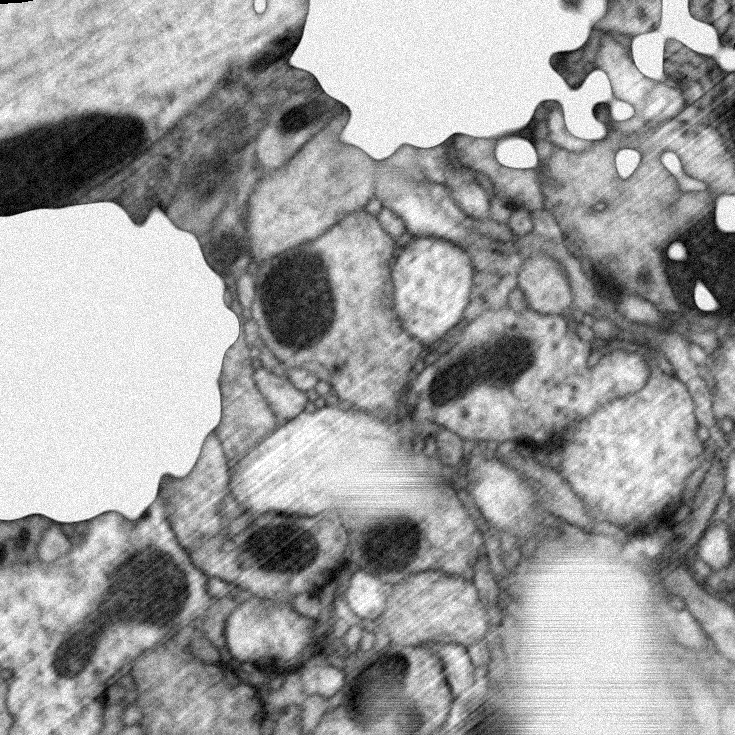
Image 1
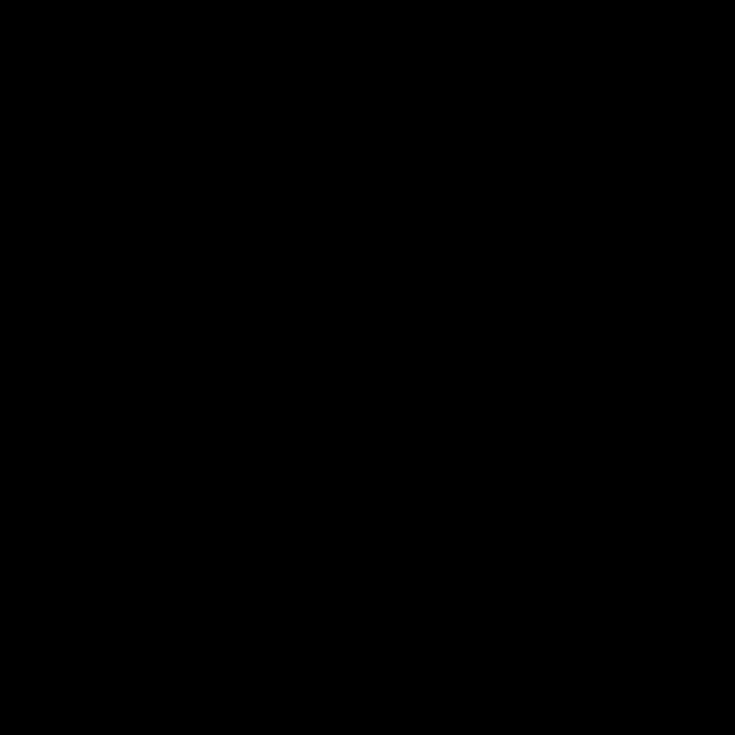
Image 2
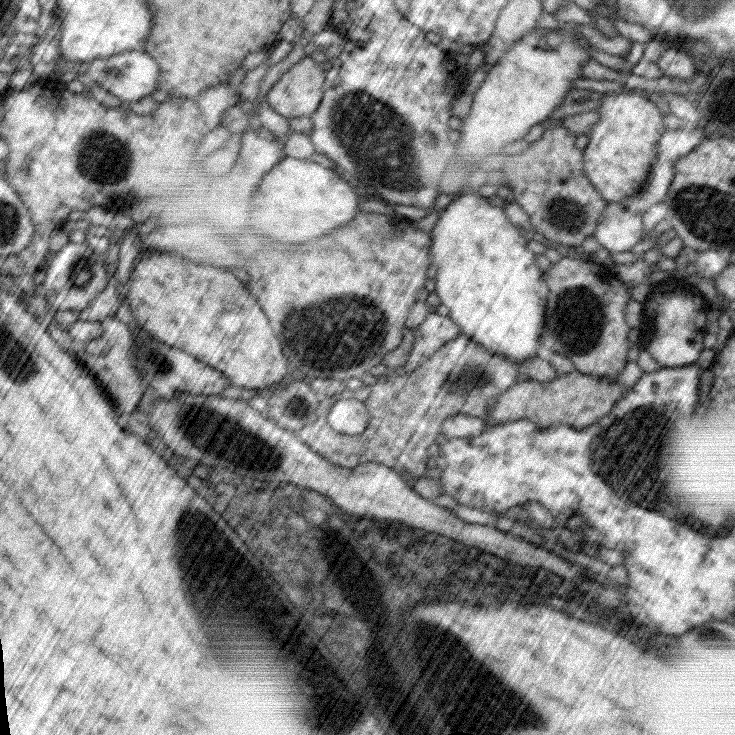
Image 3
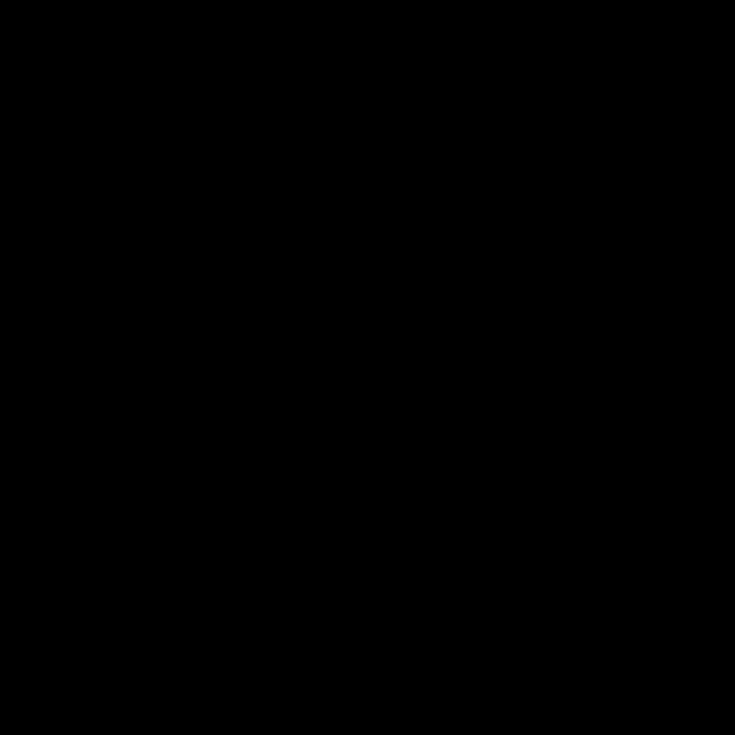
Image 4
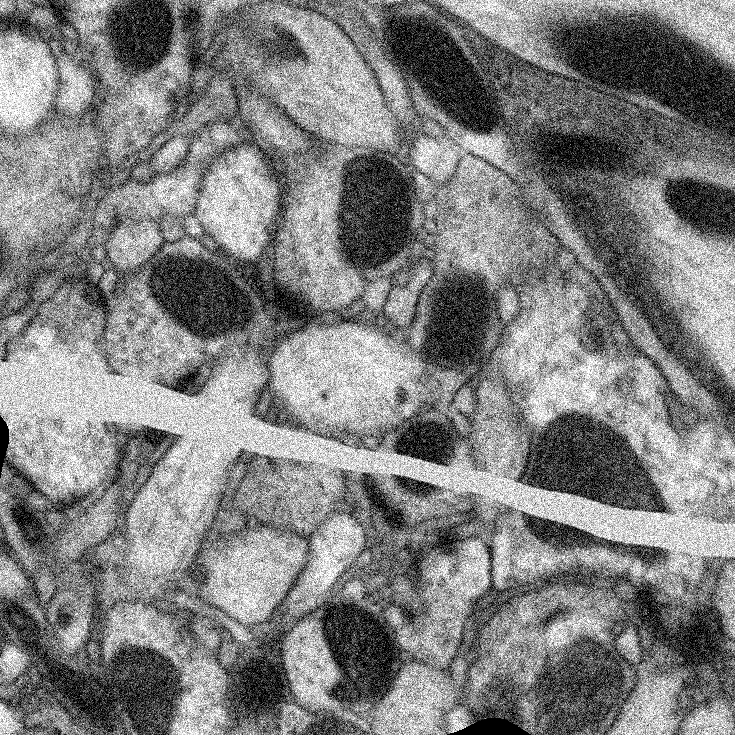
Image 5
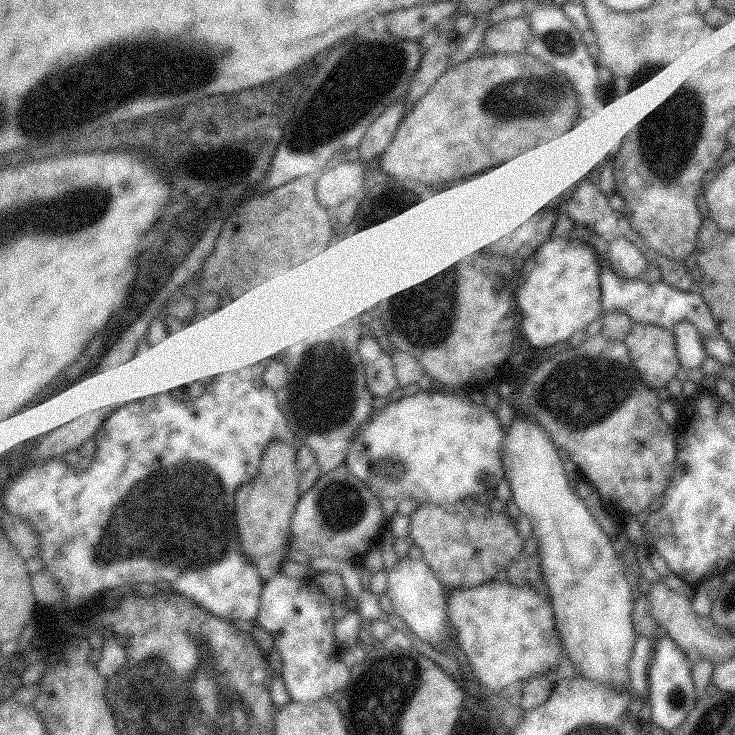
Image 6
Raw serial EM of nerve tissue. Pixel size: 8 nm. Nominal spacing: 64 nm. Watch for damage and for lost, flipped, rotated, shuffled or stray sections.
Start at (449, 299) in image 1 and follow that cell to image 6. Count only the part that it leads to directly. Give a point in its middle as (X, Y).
(558, 288)

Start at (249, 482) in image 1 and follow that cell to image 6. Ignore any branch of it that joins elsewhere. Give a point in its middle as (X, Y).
(433, 445)

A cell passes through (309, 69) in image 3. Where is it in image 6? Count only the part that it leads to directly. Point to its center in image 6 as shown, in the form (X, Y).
(651, 350)

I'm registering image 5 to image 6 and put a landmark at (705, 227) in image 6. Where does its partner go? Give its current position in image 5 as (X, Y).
(91, 127)

